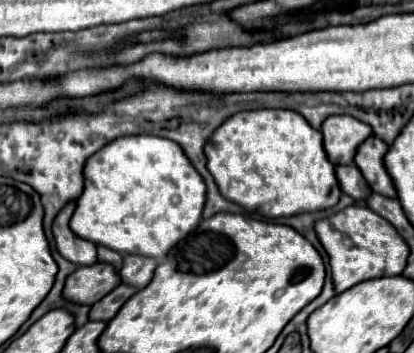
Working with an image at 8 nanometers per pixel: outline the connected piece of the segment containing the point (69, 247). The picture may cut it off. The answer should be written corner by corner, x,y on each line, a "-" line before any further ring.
70,202
56,218
52,224
52,234
56,240
56,250
72,264
76,266
92,266
96,264
96,246
78,238
72,234
68,220
74,212
74,202

